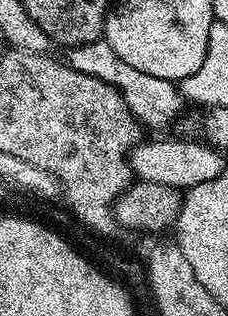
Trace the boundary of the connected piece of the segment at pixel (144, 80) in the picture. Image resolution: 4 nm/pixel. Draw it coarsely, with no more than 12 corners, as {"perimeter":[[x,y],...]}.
{"perimeter":[[104,39],[71,48],[73,69],[114,86],[147,128],[186,107],[175,82],[129,66]]}

